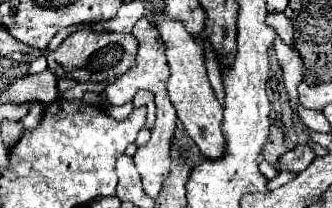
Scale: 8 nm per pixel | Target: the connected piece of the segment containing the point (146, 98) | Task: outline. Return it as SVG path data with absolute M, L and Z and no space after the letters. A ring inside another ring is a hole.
M139 91L133 99L135 107L145 107L147 109L147 129L153 129L155 123L155 103L153 103L153 95L149 91Z

